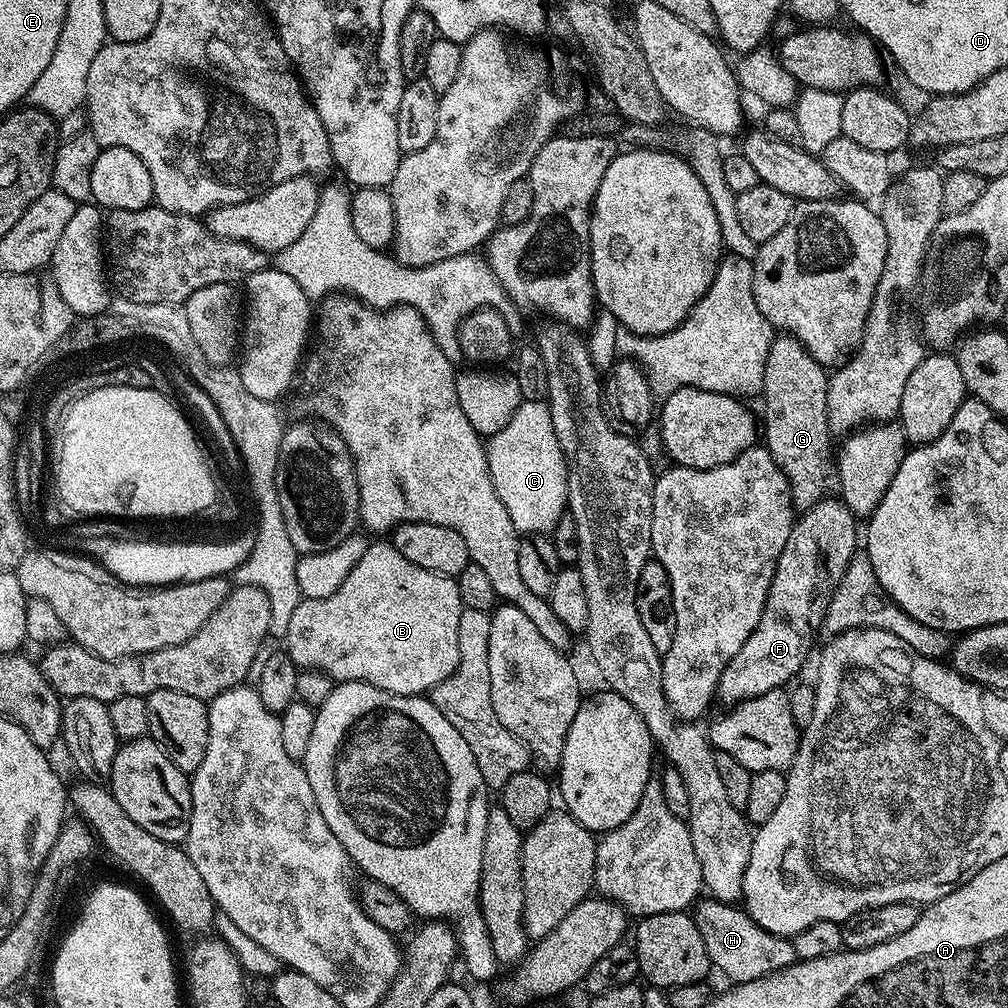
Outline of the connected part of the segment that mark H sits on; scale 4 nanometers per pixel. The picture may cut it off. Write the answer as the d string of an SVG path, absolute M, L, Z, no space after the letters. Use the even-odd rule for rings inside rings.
M715 898L704 899L697 899L694 905L698 934L702 934L702 942L706 946L711 967L715 971L717 968L728 982L732 984L754 982L758 978L796 963L795 946L789 937L772 935L769 931L762 930L762 926L754 923L743 907L735 903Z

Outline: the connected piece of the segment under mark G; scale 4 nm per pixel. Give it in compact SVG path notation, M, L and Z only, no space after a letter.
M787 334L773 339L764 371L762 436L768 439L766 447L774 462L778 462L786 474L792 507L801 513L810 511L819 500L825 499L828 476L830 480L834 472L834 433L828 425L826 406L829 379L825 365L819 364L802 342Z

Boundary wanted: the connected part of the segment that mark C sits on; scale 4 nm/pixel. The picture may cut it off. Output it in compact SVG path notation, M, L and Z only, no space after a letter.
M521 399L514 418L498 434L487 437L486 451L494 490L498 490L498 498L502 498L516 531L530 536L553 532L568 507L568 467L547 403Z

